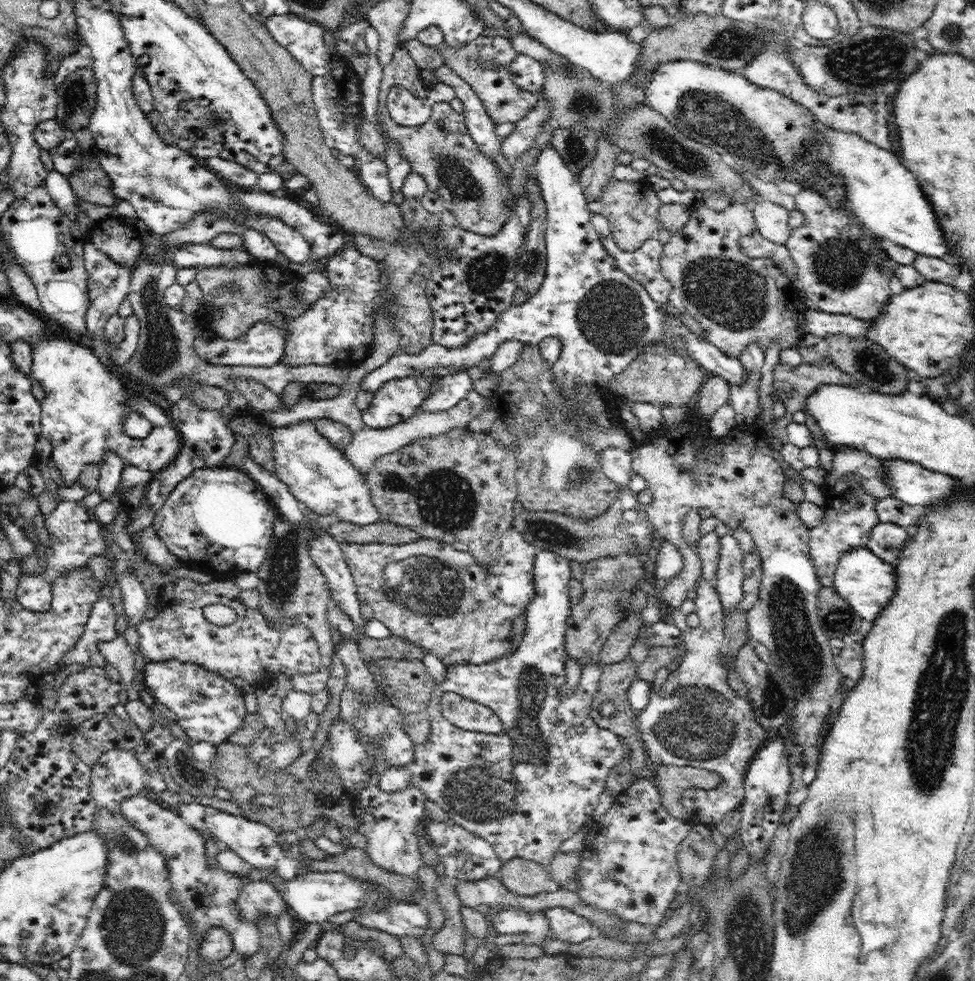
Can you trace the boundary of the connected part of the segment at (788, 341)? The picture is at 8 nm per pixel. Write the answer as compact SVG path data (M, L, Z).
M702 202L690 209L690 218L688 218L687 224L682 228L682 231L672 233L672 238L663 245L662 258L660 258L660 271L662 271L662 275L672 283L672 288L674 288L676 292L676 301L681 306L681 309L685 310L700 323L704 332L706 332L705 335L708 341L714 344L714 346L717 346L726 356L731 356L732 358L739 358L740 354L742 354L742 350L744 350L748 344L752 344L752 342L764 351L772 342L777 344L777 348L779 348L780 351L784 350L784 348L798 347L798 342L800 342L803 336L803 334L796 329L798 328L798 314L804 312L808 307L807 304L802 303L802 293L798 292L798 289L794 287L785 274L782 274L782 271L776 266L772 257L750 258L740 250L740 240L744 236L756 233L759 230L756 225L756 219L754 219L754 213L752 213L752 208L744 204L730 203L726 210L716 212Z

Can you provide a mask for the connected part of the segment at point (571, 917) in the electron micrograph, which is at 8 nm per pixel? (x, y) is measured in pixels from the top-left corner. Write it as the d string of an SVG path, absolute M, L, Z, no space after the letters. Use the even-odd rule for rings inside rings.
M553 906L545 910L545 917L548 921L549 934L554 939L559 938L566 942L579 943L596 934L589 919L576 915L569 908Z

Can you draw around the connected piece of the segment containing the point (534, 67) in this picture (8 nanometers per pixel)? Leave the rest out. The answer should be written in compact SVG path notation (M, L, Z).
M517 54L509 64L509 75L514 84L530 93L537 93L543 89L545 74L542 63L526 54Z

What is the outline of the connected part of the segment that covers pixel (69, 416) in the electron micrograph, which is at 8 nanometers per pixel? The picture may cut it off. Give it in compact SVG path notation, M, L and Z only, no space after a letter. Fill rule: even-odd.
M48 336L48 338L40 340L39 344L32 346L33 363L30 376L36 379L45 390L45 397L41 402L40 437L47 438L53 446L51 456L63 478L63 483L59 486L67 487L78 482L78 476L86 464L100 466L106 450L111 450L120 456L125 465L136 466L140 470L150 471L152 474L166 468L177 457L181 447L181 436L174 428L171 417L166 415L162 408L148 401L146 397L138 398L136 393L132 393L128 397L128 391L118 374L104 366L104 363L87 346L69 338L54 338L53 336ZM132 412L137 412L150 421L152 430L148 436L131 437L124 433L124 420Z

